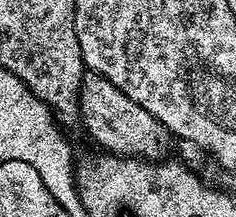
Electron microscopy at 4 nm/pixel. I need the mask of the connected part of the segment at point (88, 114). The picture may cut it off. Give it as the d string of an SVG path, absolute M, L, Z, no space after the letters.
M84 72L79 92L79 116L82 128L87 128L88 135L102 146L101 149L119 157L159 159L166 154L163 152L166 151L167 144L173 141L172 134L168 133L166 127L152 113L145 111L145 107L141 107L141 103L133 103L133 99L129 99L129 95L125 95L125 91L113 87L113 83L109 83L109 79L105 79L99 73Z

